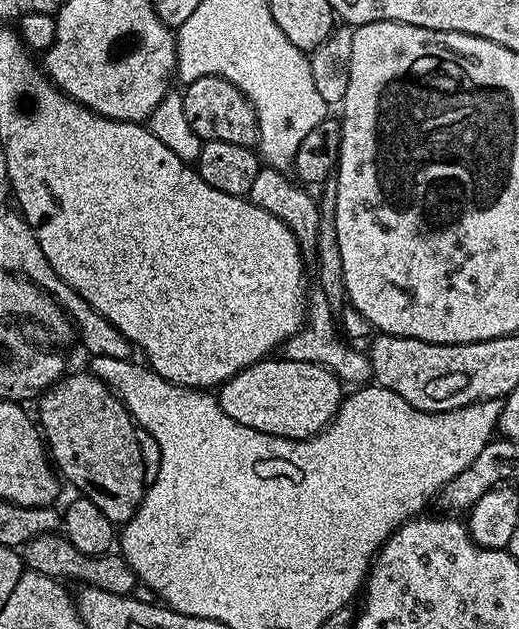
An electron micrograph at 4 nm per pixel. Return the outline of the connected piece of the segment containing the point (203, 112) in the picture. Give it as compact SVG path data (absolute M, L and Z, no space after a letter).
M202 76L187 83L182 90L185 104L185 118L190 128L203 140L229 142L255 147L260 129L256 123L256 113L250 100L230 80L218 76Z

